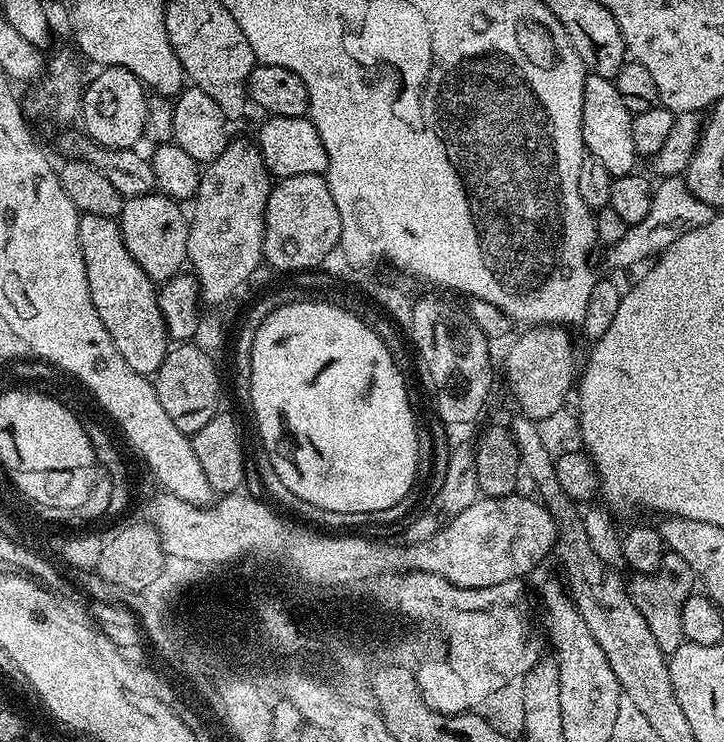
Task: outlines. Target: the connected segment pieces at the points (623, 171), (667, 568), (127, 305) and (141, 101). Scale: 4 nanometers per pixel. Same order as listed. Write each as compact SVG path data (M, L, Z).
M591 74L584 77L582 90L582 142L589 157L606 166L609 174L631 176L637 171L638 157L634 150L634 130L632 118L634 113L626 110L622 103L622 94L618 94L615 83L601 76Z
M665 551L664 562L658 571L651 574L636 574L627 581L626 587L634 606L646 618L658 646L665 654L678 650L678 646L685 644L682 634L682 606L688 596L693 595L695 586L698 584L698 577L695 570L677 552Z
M98 214L81 215L78 238L86 262L90 298L94 302L94 310L98 310L98 318L102 318L102 326L106 326L106 334L114 338L118 354L126 358L133 370L149 378L155 377L170 347L156 297L157 285L148 277L146 270L134 262L130 250L126 250L115 219Z
M101 67L97 72L100 73L93 80L91 77L87 81L84 98L80 101L83 131L89 140L104 148L136 148L144 140L149 93L130 70Z

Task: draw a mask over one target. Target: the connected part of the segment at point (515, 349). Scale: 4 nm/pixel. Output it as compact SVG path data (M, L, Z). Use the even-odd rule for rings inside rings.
M542 324L529 327L508 348L508 357L504 360L504 376L508 379L508 388L512 391L514 399L520 403L519 415L526 416L532 421L539 421L553 414L569 399L568 391L573 391L574 377L578 372L578 360L576 364L576 352L572 349L572 336L567 327L554 324Z

